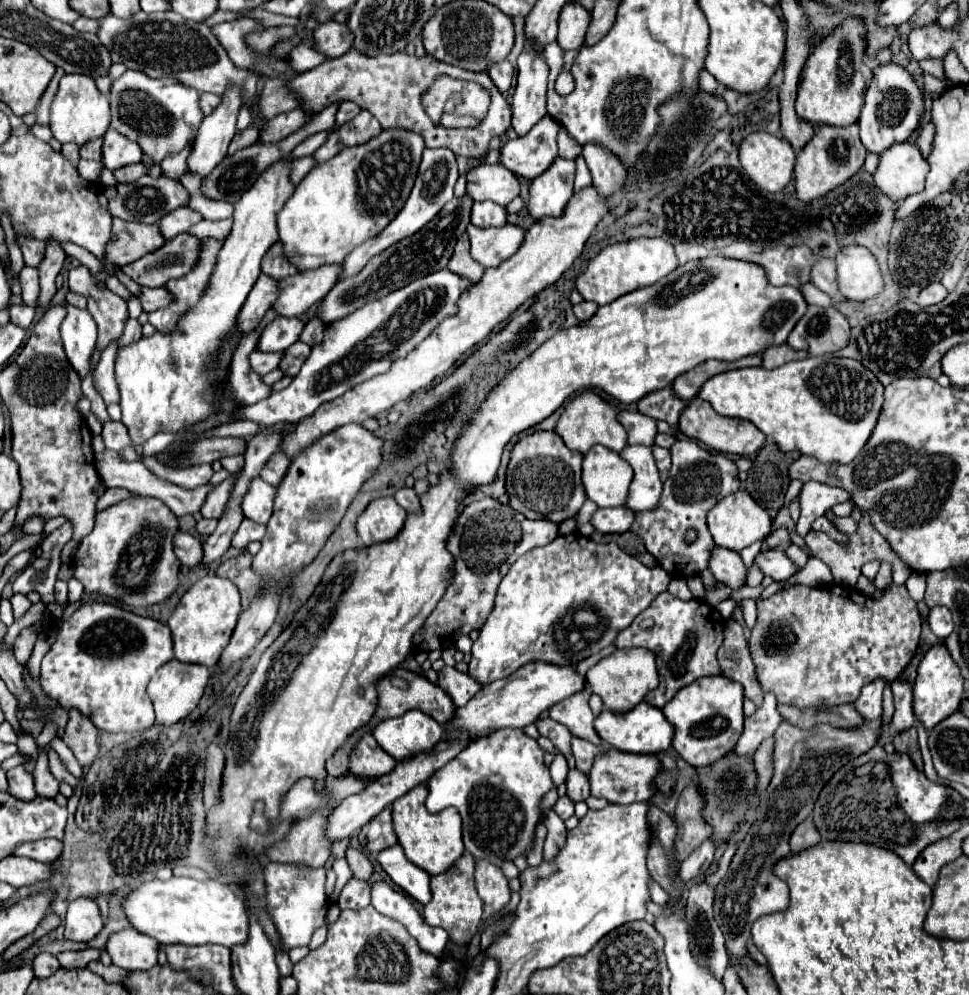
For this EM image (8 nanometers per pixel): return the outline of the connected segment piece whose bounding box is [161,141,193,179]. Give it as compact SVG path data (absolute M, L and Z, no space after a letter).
M189 141L179 153L171 153L171 155L163 157L161 169L163 169L163 175L165 177L179 179L187 171L187 153L191 153L191 143L193 141Z

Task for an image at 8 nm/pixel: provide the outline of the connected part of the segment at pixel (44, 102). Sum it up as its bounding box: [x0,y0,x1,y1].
[35,69,65,125]

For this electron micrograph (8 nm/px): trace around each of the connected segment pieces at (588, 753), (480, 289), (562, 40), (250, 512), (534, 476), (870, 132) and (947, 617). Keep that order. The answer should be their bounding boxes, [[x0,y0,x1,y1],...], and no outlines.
[[571,737,603,773],[281,185,613,457],[557,3,591,49],[241,479,275,525],[507,431,585,523],[859,65,923,155],[927,607,953,639]]

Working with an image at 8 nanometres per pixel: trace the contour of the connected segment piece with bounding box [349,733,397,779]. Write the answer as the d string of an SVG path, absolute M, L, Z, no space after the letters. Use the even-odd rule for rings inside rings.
M367 733L357 743L349 761L351 761L351 773L359 773L359 777L375 777L375 779L387 775L397 765L397 761L377 745L371 733Z

